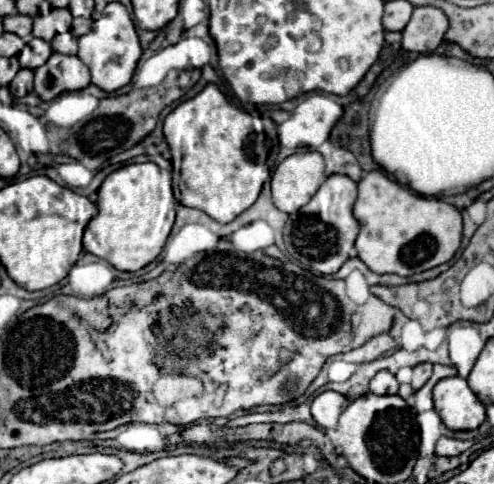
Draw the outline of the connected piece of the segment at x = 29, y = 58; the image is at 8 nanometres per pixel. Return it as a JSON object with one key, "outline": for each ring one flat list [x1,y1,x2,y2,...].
{"outline":[[32,38,26,48,18,54,18,60,20,60,20,66,22,68,30,68,30,70,36,70,38,66,42,66,52,54,52,48,48,42,40,40,40,38]]}

